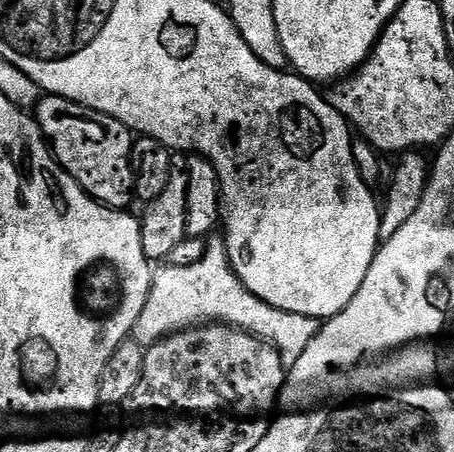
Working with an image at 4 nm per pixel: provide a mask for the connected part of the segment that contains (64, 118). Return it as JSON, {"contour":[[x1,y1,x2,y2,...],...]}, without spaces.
{"contour":[[43,94,36,108,36,122,42,137,62,170,104,207,126,209,135,196,135,177,130,165,132,132,120,121,88,109,59,95]]}

